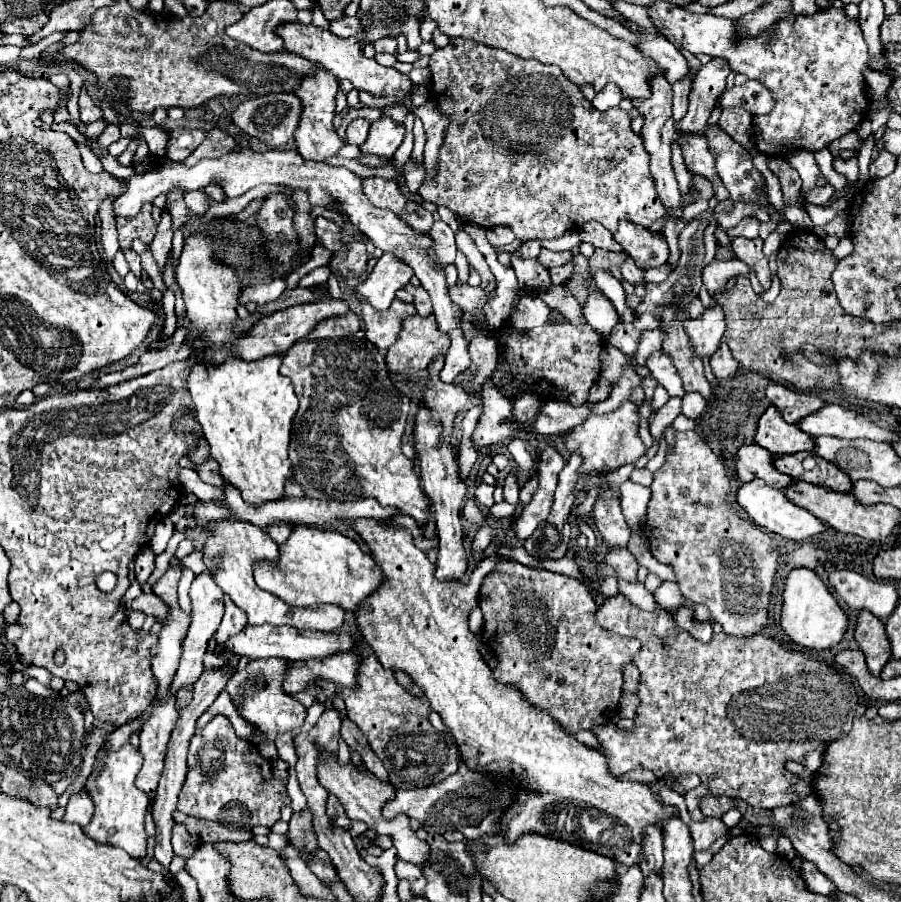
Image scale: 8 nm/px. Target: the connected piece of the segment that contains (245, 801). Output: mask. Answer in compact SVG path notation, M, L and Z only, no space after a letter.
M216 716L204 730L196 732L190 740L188 750L188 774L178 796L178 810L186 816L194 816L200 820L212 820L218 824L249 824L248 829L255 826L272 827L280 820L280 810L290 802L286 792L286 780L276 780L272 776L270 762L258 754L258 748L244 738L238 738L232 722L226 716Z

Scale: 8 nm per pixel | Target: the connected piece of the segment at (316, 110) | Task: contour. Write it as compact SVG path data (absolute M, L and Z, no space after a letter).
M318 66L318 72L308 78L304 78L304 82L300 84L300 88L296 90L296 96L302 100L304 112L300 118L300 126L294 134L298 152L302 154L302 158L306 160L314 160L314 162L324 162L328 158L338 156L338 150L346 144L344 138L338 136L336 128L332 126L334 120L334 110L336 110L336 92L338 92L338 80L334 74L330 74L328 70L324 70L322 66Z

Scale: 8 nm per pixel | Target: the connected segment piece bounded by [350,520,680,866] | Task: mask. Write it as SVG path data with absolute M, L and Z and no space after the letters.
M356 520L350 524L370 546L374 560L380 564L386 576L384 584L372 596L368 596L356 612L356 622L362 630L364 642L374 650L380 664L384 668L404 670L424 690L430 708L442 716L462 752L462 760L466 760L470 770L506 776L522 776L526 770L530 770L530 784L518 790L514 806L510 806L502 816L498 834L502 834L502 838L508 842L518 840L522 834L542 834L598 852L616 860L618 864L638 866L642 852L642 830L646 830L650 822L664 826L670 816L680 816L680 812L676 806L662 804L660 796L654 794L648 784L628 782L612 776L602 750L590 748L572 738L572 734L568 734L564 726L558 726L558 722L554 722L546 710L530 706L530 702L526 702L526 698L522 698L514 686L498 686L498 682L494 682L492 670L478 650L482 642L468 630L468 614L474 606L478 606L480 584L496 567L500 556L494 554L490 559L482 560L469 574L468 582L442 582L434 578L434 564L422 550L414 546L414 538L408 530L386 526L378 520Z

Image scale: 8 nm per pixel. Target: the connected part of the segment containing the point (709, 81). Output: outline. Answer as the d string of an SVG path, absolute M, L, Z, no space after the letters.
M712 58L706 66L700 68L700 72L694 78L694 90L690 92L688 114L676 124L678 134L684 136L704 134L714 102L724 92L728 74L730 74L728 62L722 58Z

